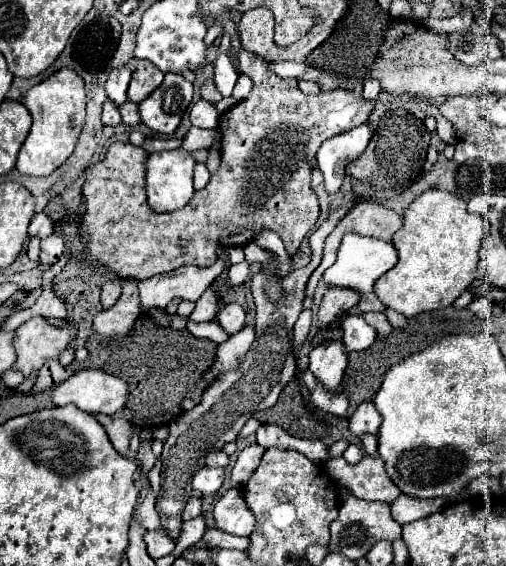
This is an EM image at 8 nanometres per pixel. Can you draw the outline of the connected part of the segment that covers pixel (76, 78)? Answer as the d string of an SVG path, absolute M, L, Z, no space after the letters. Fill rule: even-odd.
M64 67L52 73L42 83L30 87L26 95L22 97L22 103L32 115L32 129L22 143L22 149L18 153L16 169L24 175L36 175L44 177L50 175L54 169L58 169L74 151L74 145L78 141L78 135L84 125L86 115L86 91L84 81L76 71Z

